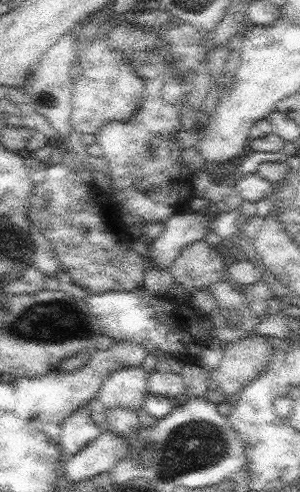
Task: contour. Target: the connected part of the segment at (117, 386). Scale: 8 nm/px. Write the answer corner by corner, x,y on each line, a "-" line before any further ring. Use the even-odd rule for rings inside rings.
143,366
118,369
108,376
96,396
98,409
115,408
142,410
149,393
148,373

